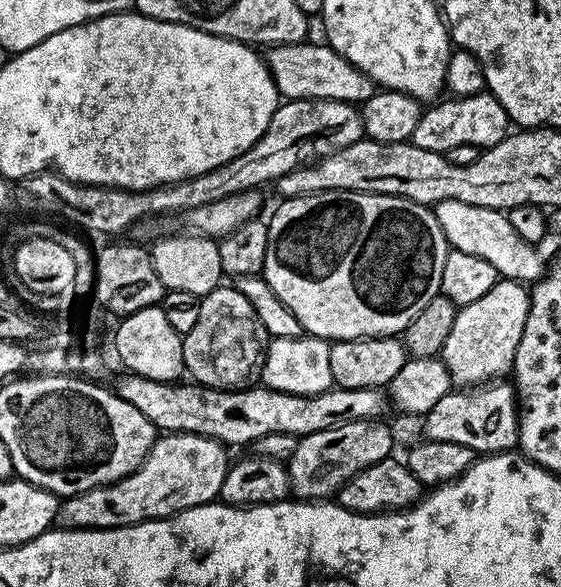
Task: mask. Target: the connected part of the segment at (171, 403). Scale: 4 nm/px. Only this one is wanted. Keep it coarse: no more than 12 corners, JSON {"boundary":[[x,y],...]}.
{"boundary":[[125,373],[114,393],[157,431],[229,447],[380,420],[380,388],[314,396]]}

